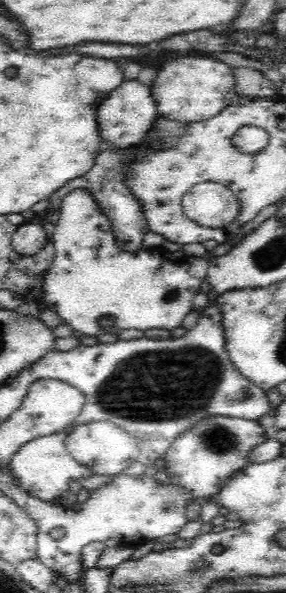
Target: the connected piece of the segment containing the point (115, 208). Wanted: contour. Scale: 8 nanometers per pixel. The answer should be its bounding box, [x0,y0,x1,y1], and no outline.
[42,146,150,253]

